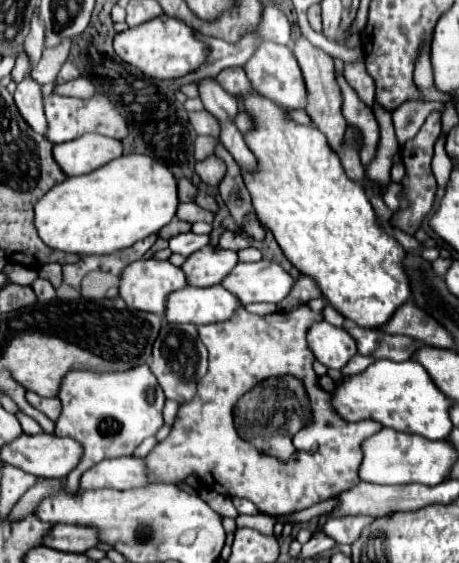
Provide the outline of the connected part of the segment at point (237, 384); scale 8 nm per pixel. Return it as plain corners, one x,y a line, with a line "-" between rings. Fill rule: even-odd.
309,306
269,316
253,316
245,308
239,308
225,322
199,326
199,336
209,350
209,372
197,384
195,400
179,406
169,436
157,442
145,456
149,482
175,482
185,480
189,474
197,474
207,488
223,496
249,498
259,512
271,516
309,508
357,486
357,470
363,458
361,442
373,436
375,430
381,430
381,426
373,420
351,424
333,412
331,396
317,384
313,352
305,340
311,322
319,320
323,320
323,316
315,314
-
281,376
295,376
303,382
313,414
313,420
303,426
309,436
313,432
313,444
309,436
307,448
305,436
295,438
297,452
287,462
245,442
233,424
237,400
255,384

